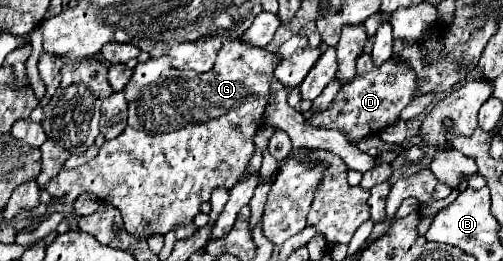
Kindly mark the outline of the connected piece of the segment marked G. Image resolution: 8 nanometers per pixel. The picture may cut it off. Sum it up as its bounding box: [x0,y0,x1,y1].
[45,39,281,239]

